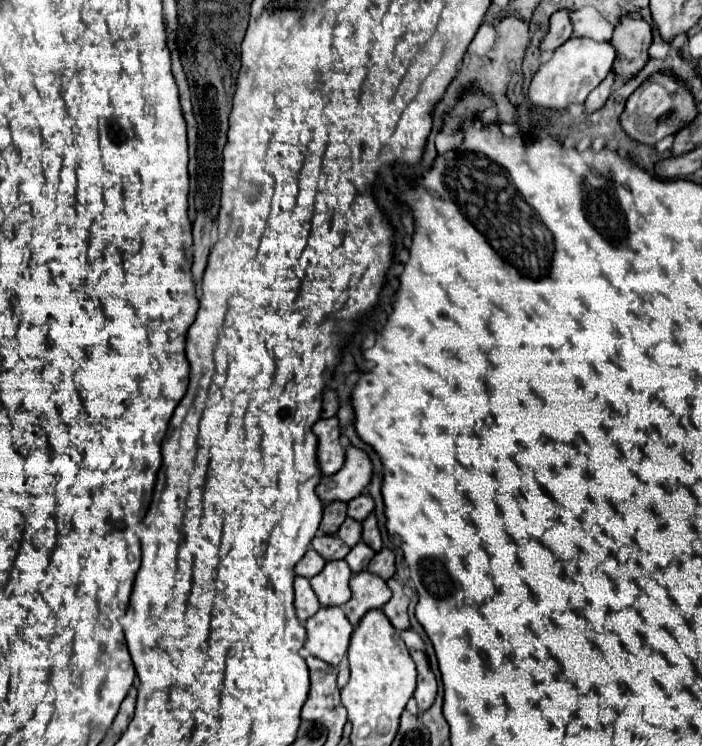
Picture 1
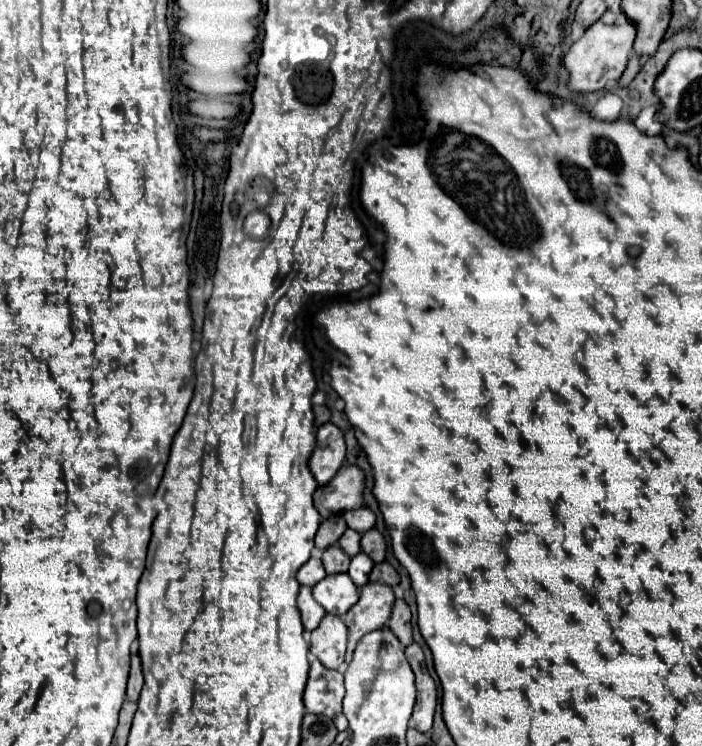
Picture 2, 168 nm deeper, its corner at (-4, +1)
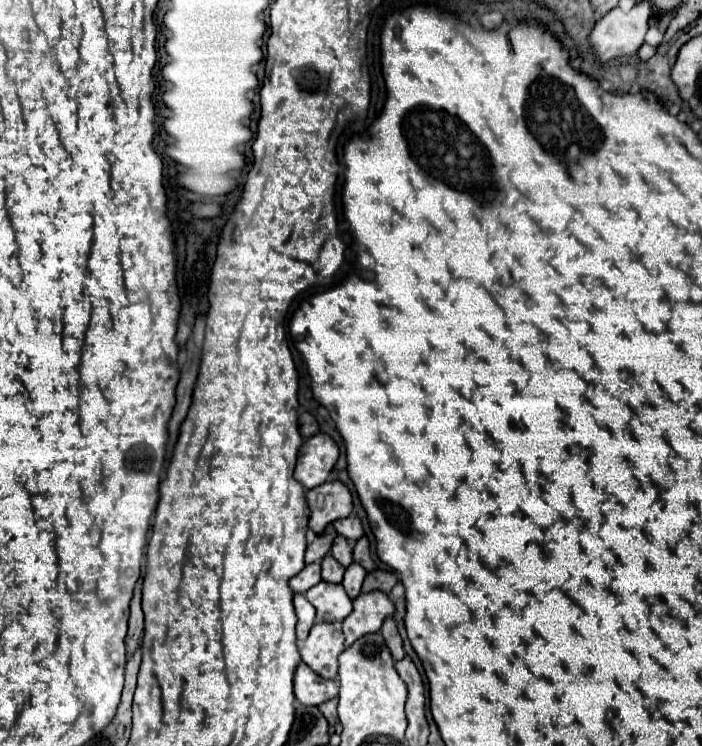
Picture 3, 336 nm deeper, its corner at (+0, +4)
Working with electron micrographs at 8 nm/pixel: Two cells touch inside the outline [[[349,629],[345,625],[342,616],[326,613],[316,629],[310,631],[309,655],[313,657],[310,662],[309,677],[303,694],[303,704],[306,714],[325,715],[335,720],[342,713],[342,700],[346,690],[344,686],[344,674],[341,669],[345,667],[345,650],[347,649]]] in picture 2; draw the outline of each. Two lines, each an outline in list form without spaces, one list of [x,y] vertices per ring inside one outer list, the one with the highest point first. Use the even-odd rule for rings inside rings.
[[[326,613],[318,627],[308,634],[309,655],[328,669],[341,670],[345,667],[348,638],[349,629],[342,616]]]
[[[311,659],[303,694],[306,714],[325,715],[335,720],[342,713],[345,693],[343,671],[328,669],[318,659]]]

